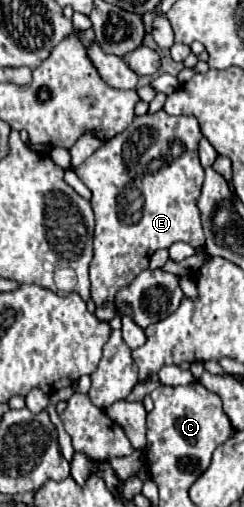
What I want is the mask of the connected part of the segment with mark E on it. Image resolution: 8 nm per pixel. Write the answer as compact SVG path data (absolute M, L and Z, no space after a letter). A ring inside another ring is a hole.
M163 110L145 114L75 170L93 192L91 208L97 226L89 278L91 298L97 306L115 302L115 294L149 268L149 258L157 248L169 248L179 240L193 248L205 244L195 206L203 184L203 166L197 156L201 138L201 128L193 116L169 116Z

